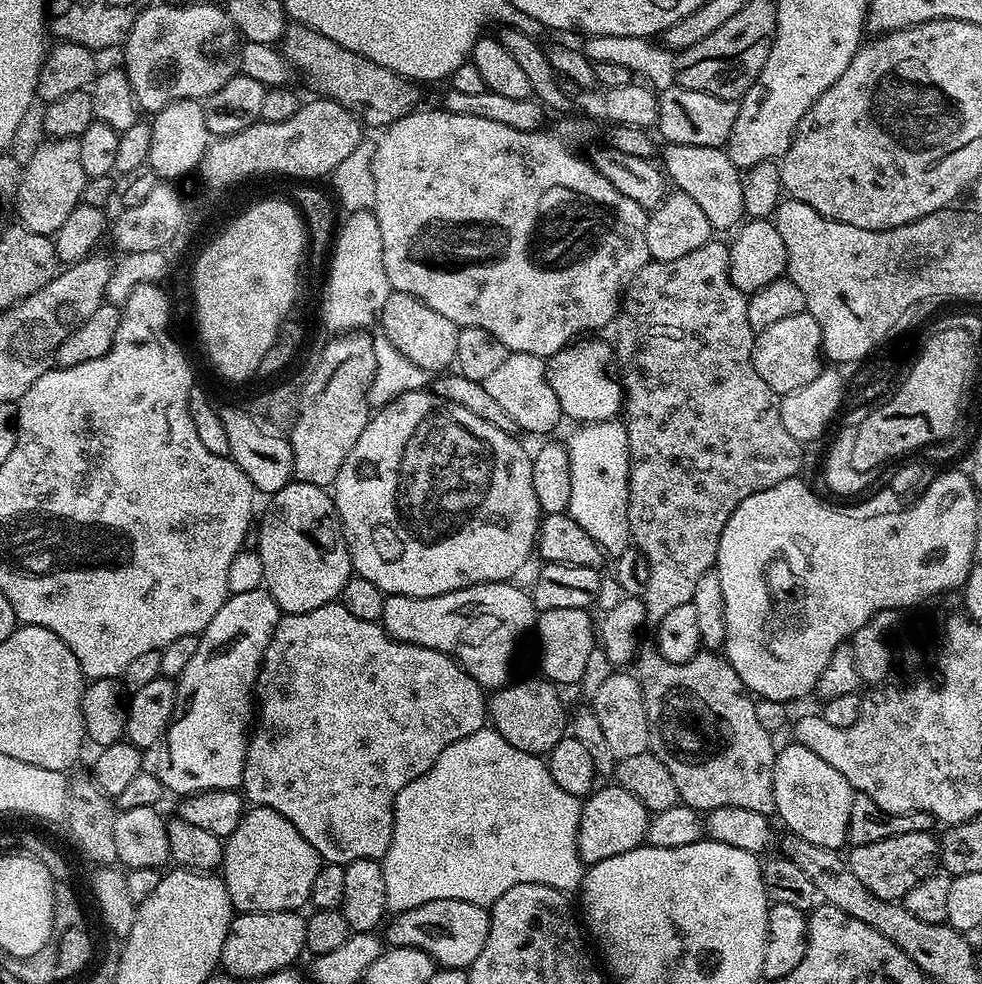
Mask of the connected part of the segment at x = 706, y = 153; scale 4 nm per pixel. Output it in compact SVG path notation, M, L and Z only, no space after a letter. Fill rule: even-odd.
M665 143L663 171L667 179L679 191L690 194L694 202L706 214L710 226L714 230L720 228L735 229L745 219L744 203L742 202L742 172L730 162L724 148L710 146L690 146L689 144ZM676 183L676 184L674 184Z

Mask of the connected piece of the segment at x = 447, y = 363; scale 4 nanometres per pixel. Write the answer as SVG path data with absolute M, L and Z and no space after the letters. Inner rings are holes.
M393 290L386 298L386 306L382 306L378 317L382 335L390 338L414 366L422 366L429 374L440 374L451 369L456 363L456 351L458 350L458 334L460 328L450 318L438 314L438 310L430 310L426 302L414 298L405 292Z

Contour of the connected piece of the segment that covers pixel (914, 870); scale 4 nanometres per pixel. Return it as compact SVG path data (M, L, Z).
M911 832L894 838L872 842L867 846L852 848L847 853L848 865L858 874L862 884L878 898L899 901L910 889L937 869L939 863L939 841L933 833Z

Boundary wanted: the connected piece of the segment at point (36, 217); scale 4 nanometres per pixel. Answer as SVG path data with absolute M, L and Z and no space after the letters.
M75 136L70 138L45 139L45 144L40 144L32 152L32 157L26 160L23 165L24 173L21 178L21 185L18 186L18 194L15 203L15 215L20 215L19 223L25 228L29 228L34 234L52 236L60 227L62 222L70 215L70 210L74 210L83 201L83 190L87 186L88 175L82 170L82 146Z

